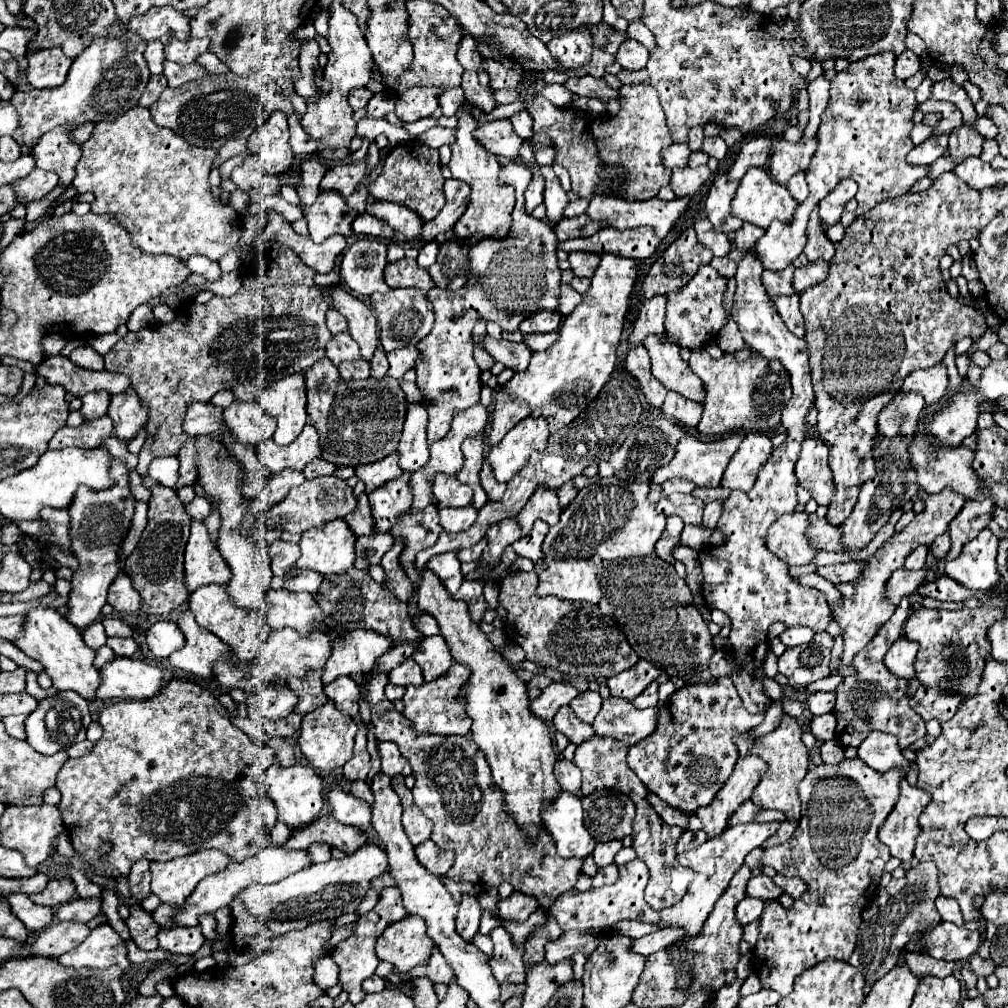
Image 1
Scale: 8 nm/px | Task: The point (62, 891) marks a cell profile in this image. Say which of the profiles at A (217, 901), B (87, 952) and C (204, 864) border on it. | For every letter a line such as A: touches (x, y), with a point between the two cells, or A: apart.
A: apart
B: apart
C: apart

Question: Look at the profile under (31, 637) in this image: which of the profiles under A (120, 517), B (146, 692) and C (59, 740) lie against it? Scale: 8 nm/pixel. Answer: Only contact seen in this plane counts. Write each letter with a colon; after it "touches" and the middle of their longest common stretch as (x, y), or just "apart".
A: touches (72, 624)
B: touches (100, 684)
C: touches (75, 692)

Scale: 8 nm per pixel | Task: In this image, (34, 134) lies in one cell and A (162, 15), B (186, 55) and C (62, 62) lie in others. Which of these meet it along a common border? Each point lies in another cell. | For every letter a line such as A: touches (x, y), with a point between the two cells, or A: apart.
A: touches (136, 34)
B: apart
C: touches (45, 87)

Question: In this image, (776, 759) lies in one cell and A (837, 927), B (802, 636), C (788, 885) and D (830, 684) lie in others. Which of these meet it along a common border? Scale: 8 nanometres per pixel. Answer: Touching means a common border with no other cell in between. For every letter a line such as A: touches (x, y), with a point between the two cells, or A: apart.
A: touches (799, 797)
B: apart
C: apart
D: apart

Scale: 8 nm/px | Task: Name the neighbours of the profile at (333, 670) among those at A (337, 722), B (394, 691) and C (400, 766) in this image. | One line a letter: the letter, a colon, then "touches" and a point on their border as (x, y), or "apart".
A: apart
B: apart
C: apart

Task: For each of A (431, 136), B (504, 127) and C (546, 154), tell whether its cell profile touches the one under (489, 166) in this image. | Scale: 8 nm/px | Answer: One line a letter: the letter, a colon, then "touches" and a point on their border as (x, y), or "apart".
A: touches (454, 137)
B: touches (484, 146)
C: apart

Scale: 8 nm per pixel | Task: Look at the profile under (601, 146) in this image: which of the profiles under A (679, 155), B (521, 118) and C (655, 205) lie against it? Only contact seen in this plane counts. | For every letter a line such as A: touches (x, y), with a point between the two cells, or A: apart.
A: touches (661, 157)
B: touches (531, 119)
C: touches (636, 200)

